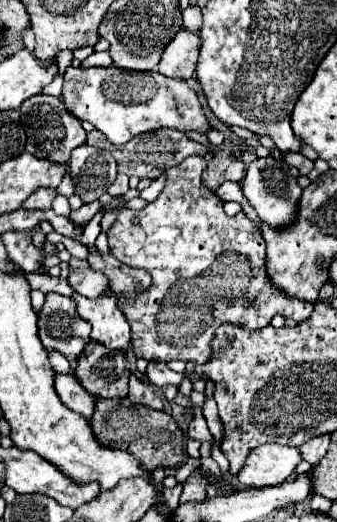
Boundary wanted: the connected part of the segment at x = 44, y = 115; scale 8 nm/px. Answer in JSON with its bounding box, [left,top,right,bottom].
[19,95,85,163]

